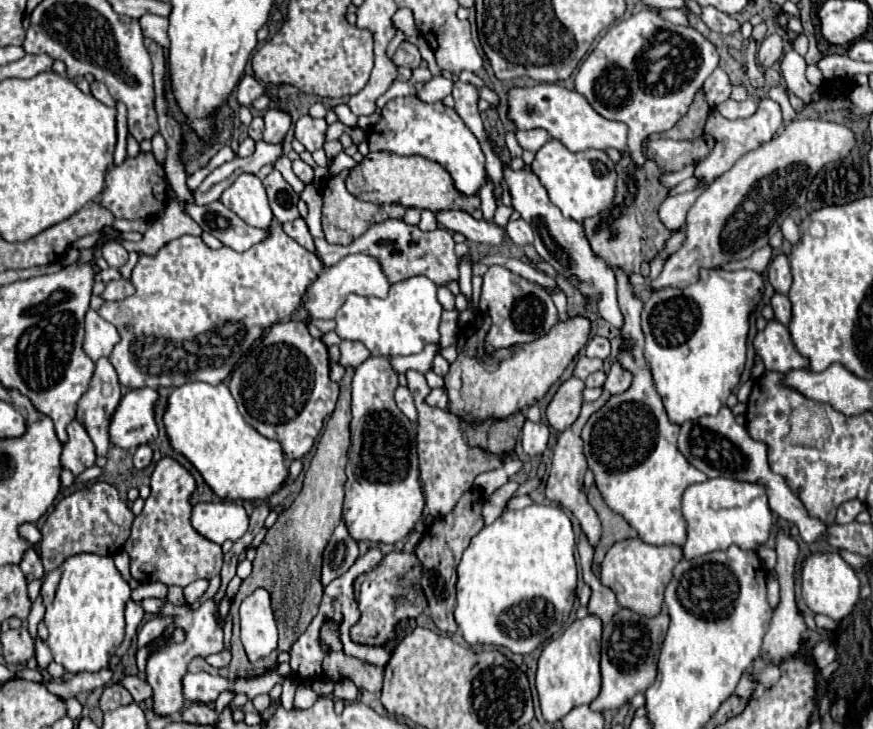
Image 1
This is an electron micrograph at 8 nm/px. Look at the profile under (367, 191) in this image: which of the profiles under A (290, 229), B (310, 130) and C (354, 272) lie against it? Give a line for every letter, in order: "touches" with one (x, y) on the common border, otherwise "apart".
A: apart
B: apart
C: apart

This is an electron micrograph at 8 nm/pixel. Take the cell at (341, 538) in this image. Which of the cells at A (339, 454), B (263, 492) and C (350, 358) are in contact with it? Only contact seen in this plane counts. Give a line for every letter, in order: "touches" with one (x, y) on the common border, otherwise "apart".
A: touches (322, 554)
B: apart
C: apart

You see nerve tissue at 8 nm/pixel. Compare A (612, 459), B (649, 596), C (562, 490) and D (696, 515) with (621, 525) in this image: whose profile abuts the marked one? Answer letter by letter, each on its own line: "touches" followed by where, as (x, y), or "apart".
A: touches (615, 511)
B: touches (612, 545)
C: touches (597, 516)
D: apart

